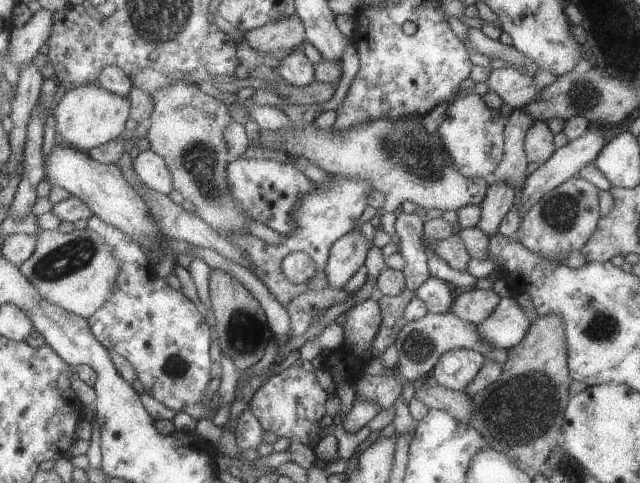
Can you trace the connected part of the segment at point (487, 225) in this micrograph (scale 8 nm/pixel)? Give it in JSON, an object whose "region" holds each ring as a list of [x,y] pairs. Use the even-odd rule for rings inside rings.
{"region":[[[493,181],[485,187],[486,193],[480,204],[480,219],[477,228],[485,233],[488,238],[498,230],[501,219],[513,207],[515,187],[507,181]]]}

